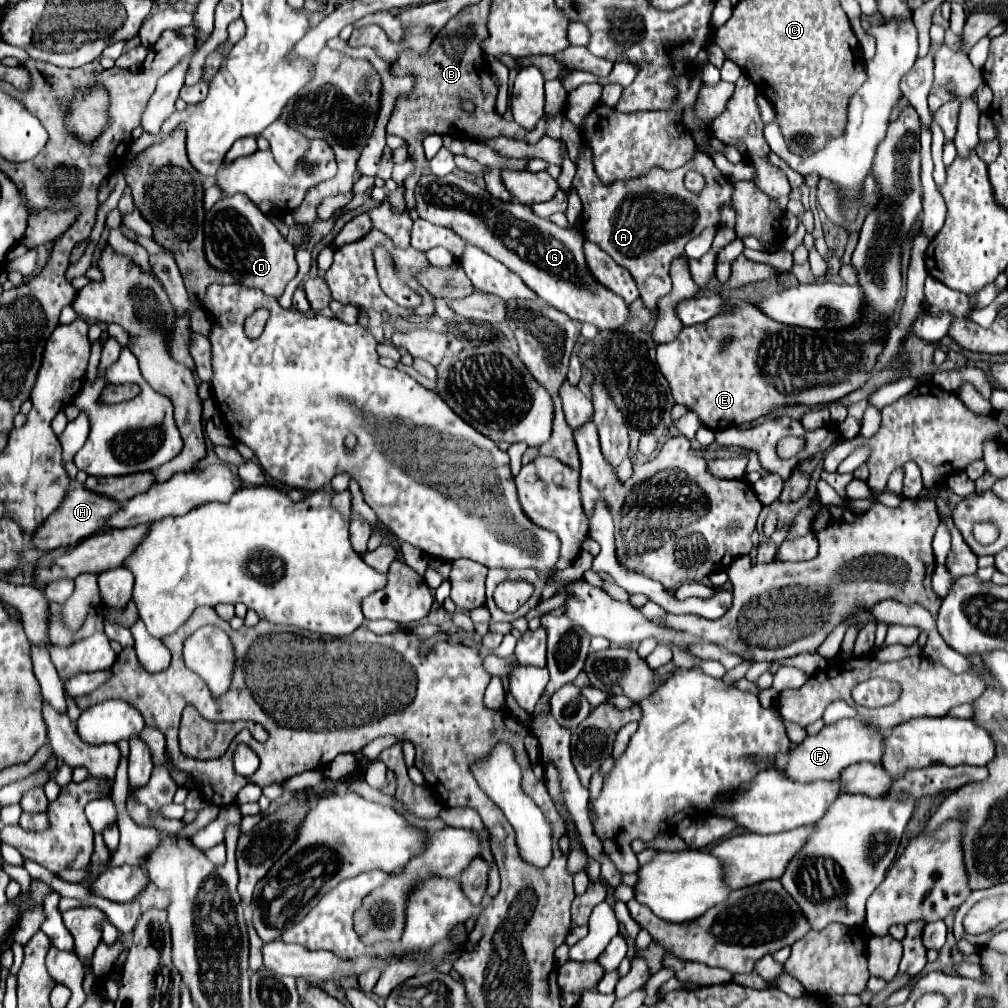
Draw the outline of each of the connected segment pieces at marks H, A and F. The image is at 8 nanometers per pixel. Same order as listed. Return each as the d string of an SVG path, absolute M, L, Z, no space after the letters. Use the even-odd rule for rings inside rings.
M82 486L72 488L66 492L62 504L58 506L56 512L50 514L48 520L44 520L44 524L40 524L34 534L30 536L30 544L38 550L52 550L52 548L60 548L60 546L72 546L82 542L84 538L92 536L106 520L106 516L110 516L116 508L120 508L118 502L110 500L110 498L102 498Z
M582 142L580 146L580 156L576 162L576 176L572 180L572 186L576 188L580 200L582 200L582 234L586 240L598 244L604 252L608 252L620 266L624 266L640 292L640 298L644 302L644 306L650 312L658 310L658 300L662 296L666 296L672 290L672 282L670 282L670 262L684 254L684 246L690 238L698 236L704 228L708 226L718 226L720 218L718 218L718 208L726 202L730 202L730 194L732 194L732 186L730 180L714 166L712 158L704 152L696 152L692 160L688 160L682 168L678 170L664 170L664 168L650 168L650 172L646 172L640 178L630 178L630 180L618 180L612 184L602 184L594 172L594 164L592 164L592 150L588 144ZM684 170L696 170L704 176L706 186L700 192L692 192L684 186Z
M840 720L832 726L824 726L816 736L806 736L798 746L790 748L786 754L778 752L772 760L772 768L786 774L794 782L816 782L816 780L836 780L838 774L858 762L880 764L884 736L874 732L864 720Z

